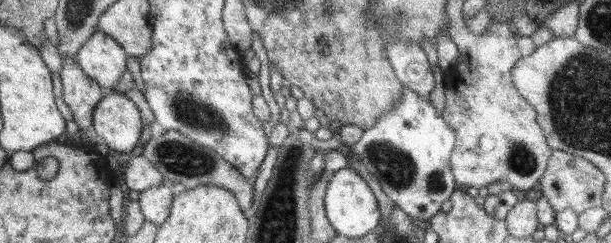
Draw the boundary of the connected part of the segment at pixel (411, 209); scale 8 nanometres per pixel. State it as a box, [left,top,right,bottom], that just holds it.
[348,85,459,221]

